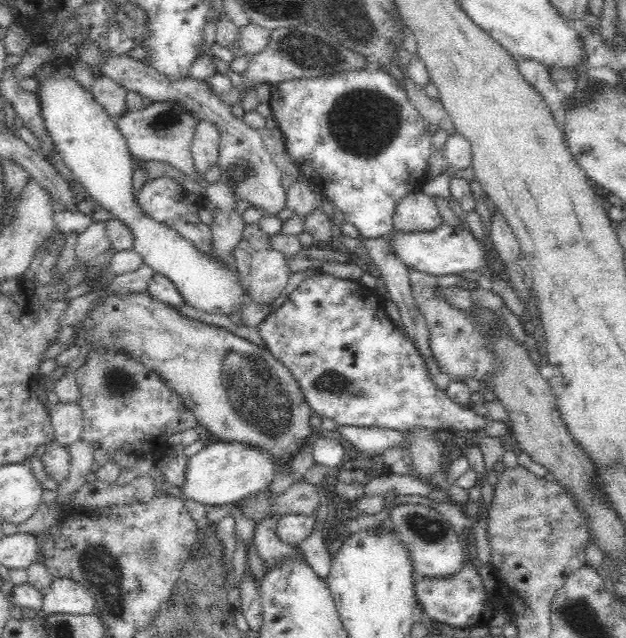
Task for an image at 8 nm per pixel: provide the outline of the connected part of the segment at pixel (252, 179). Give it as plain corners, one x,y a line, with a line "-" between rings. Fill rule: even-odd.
84,43
75,49
75,60
86,63
90,69
98,70
104,76
125,87
128,94
134,93
146,102
174,101
187,105
198,119
208,121
218,130
220,136
219,158
217,165
221,168
219,179
227,181
239,200
249,201
252,206
260,207
266,213
276,213
284,207
286,191
280,184
280,170
272,162
270,154
262,146
262,136
258,130
250,128
244,120
236,118
230,112
231,106
222,102
211,93
208,84
196,78
184,78
176,81
156,72
154,68
142,64
140,60
125,55
116,55
109,51
101,51
97,43

